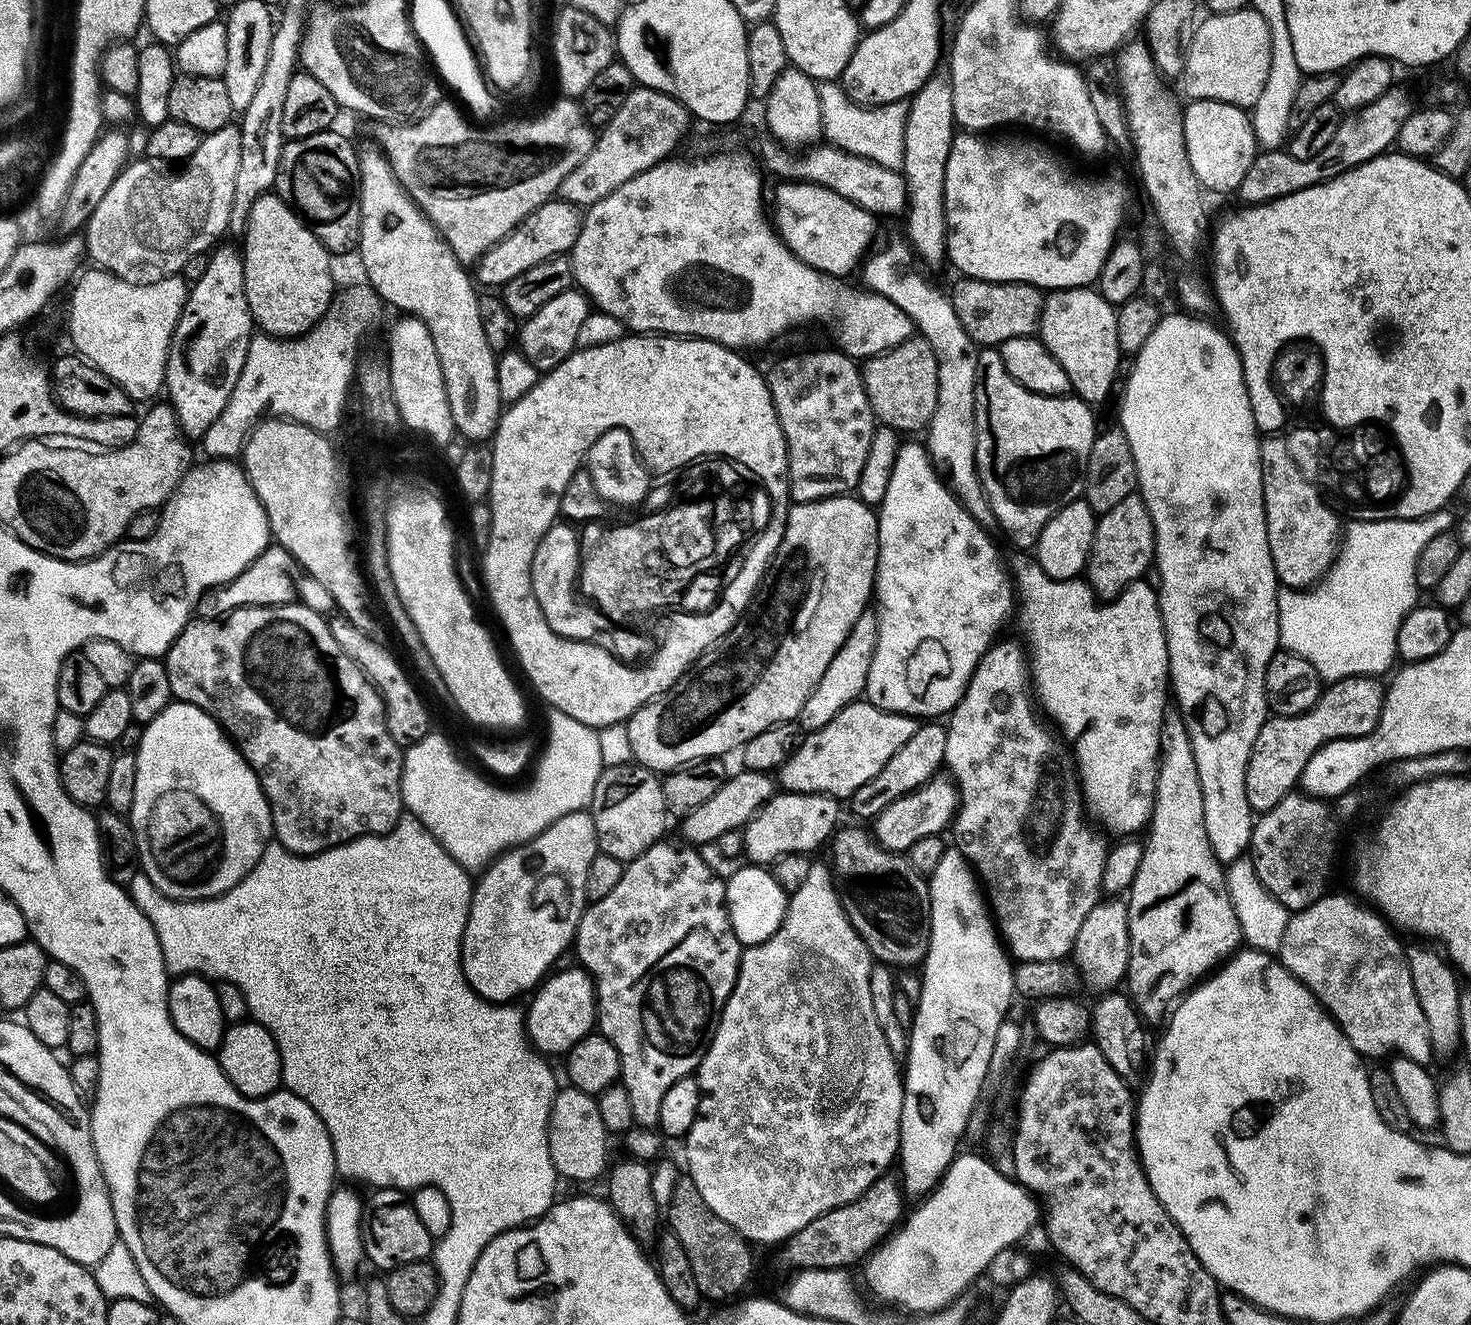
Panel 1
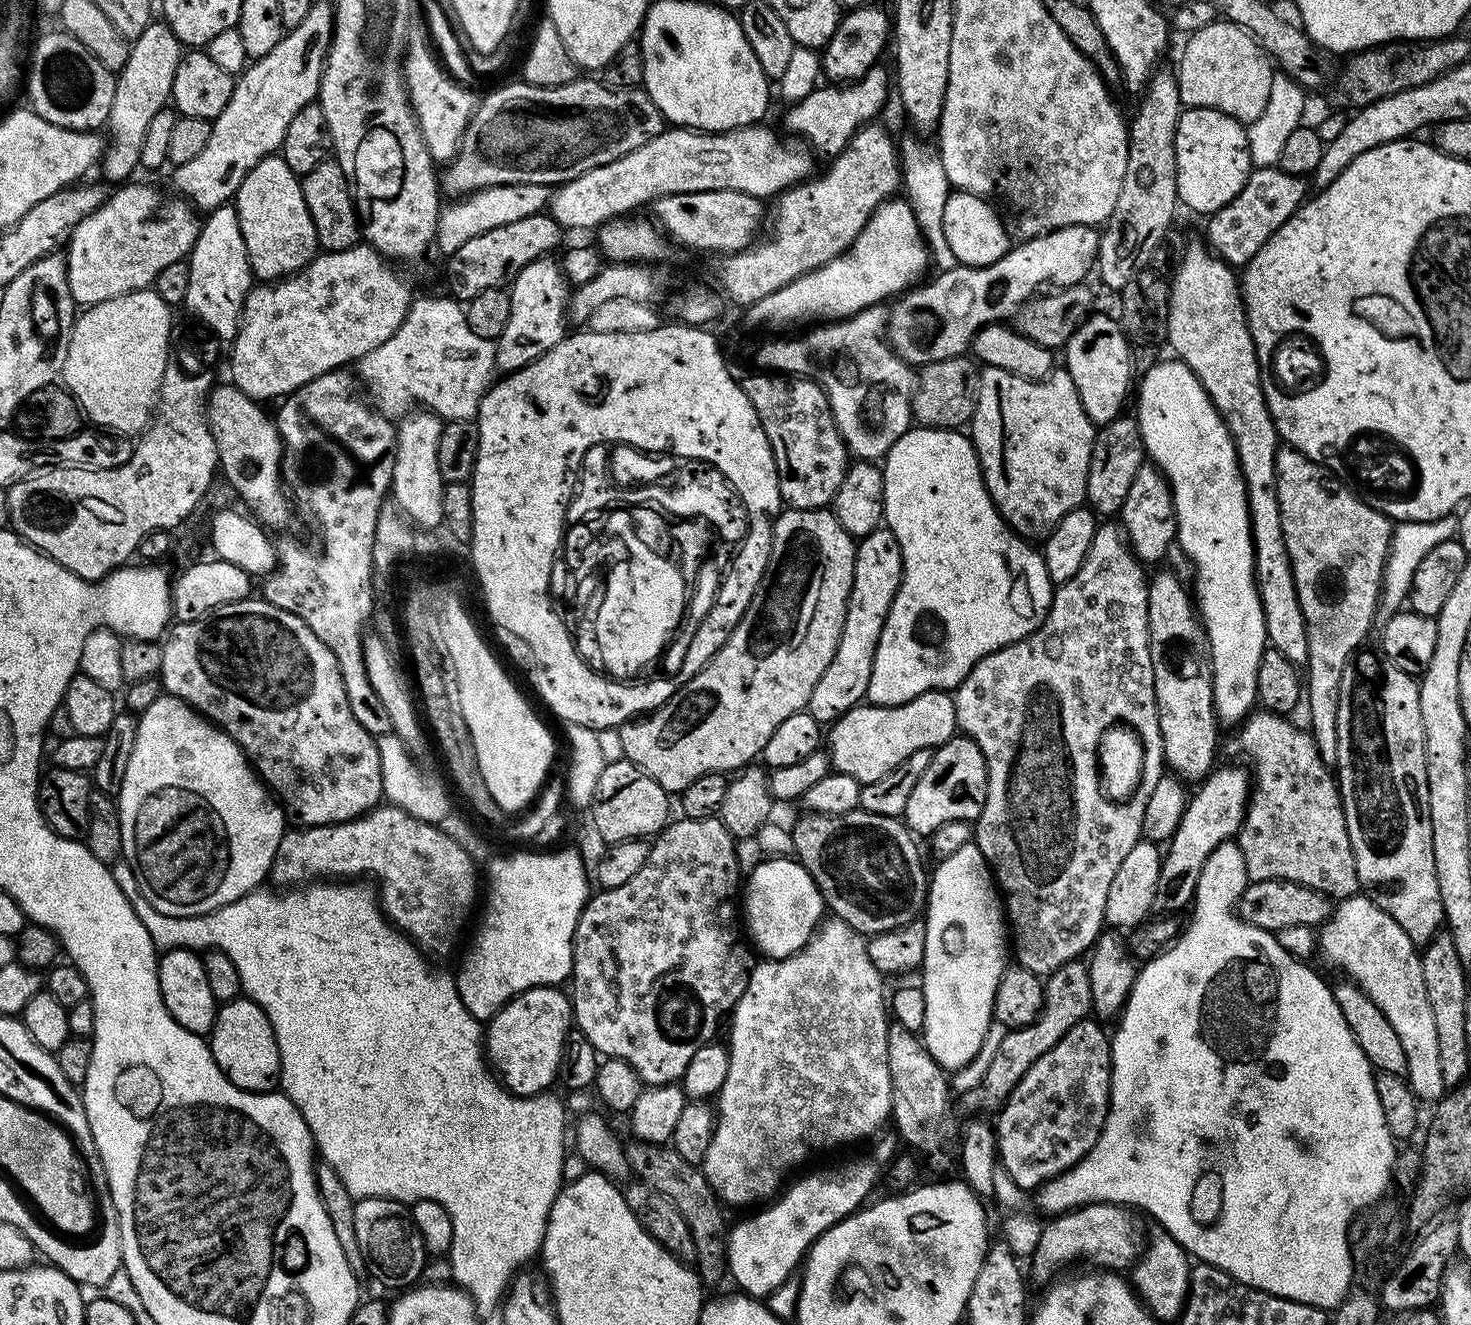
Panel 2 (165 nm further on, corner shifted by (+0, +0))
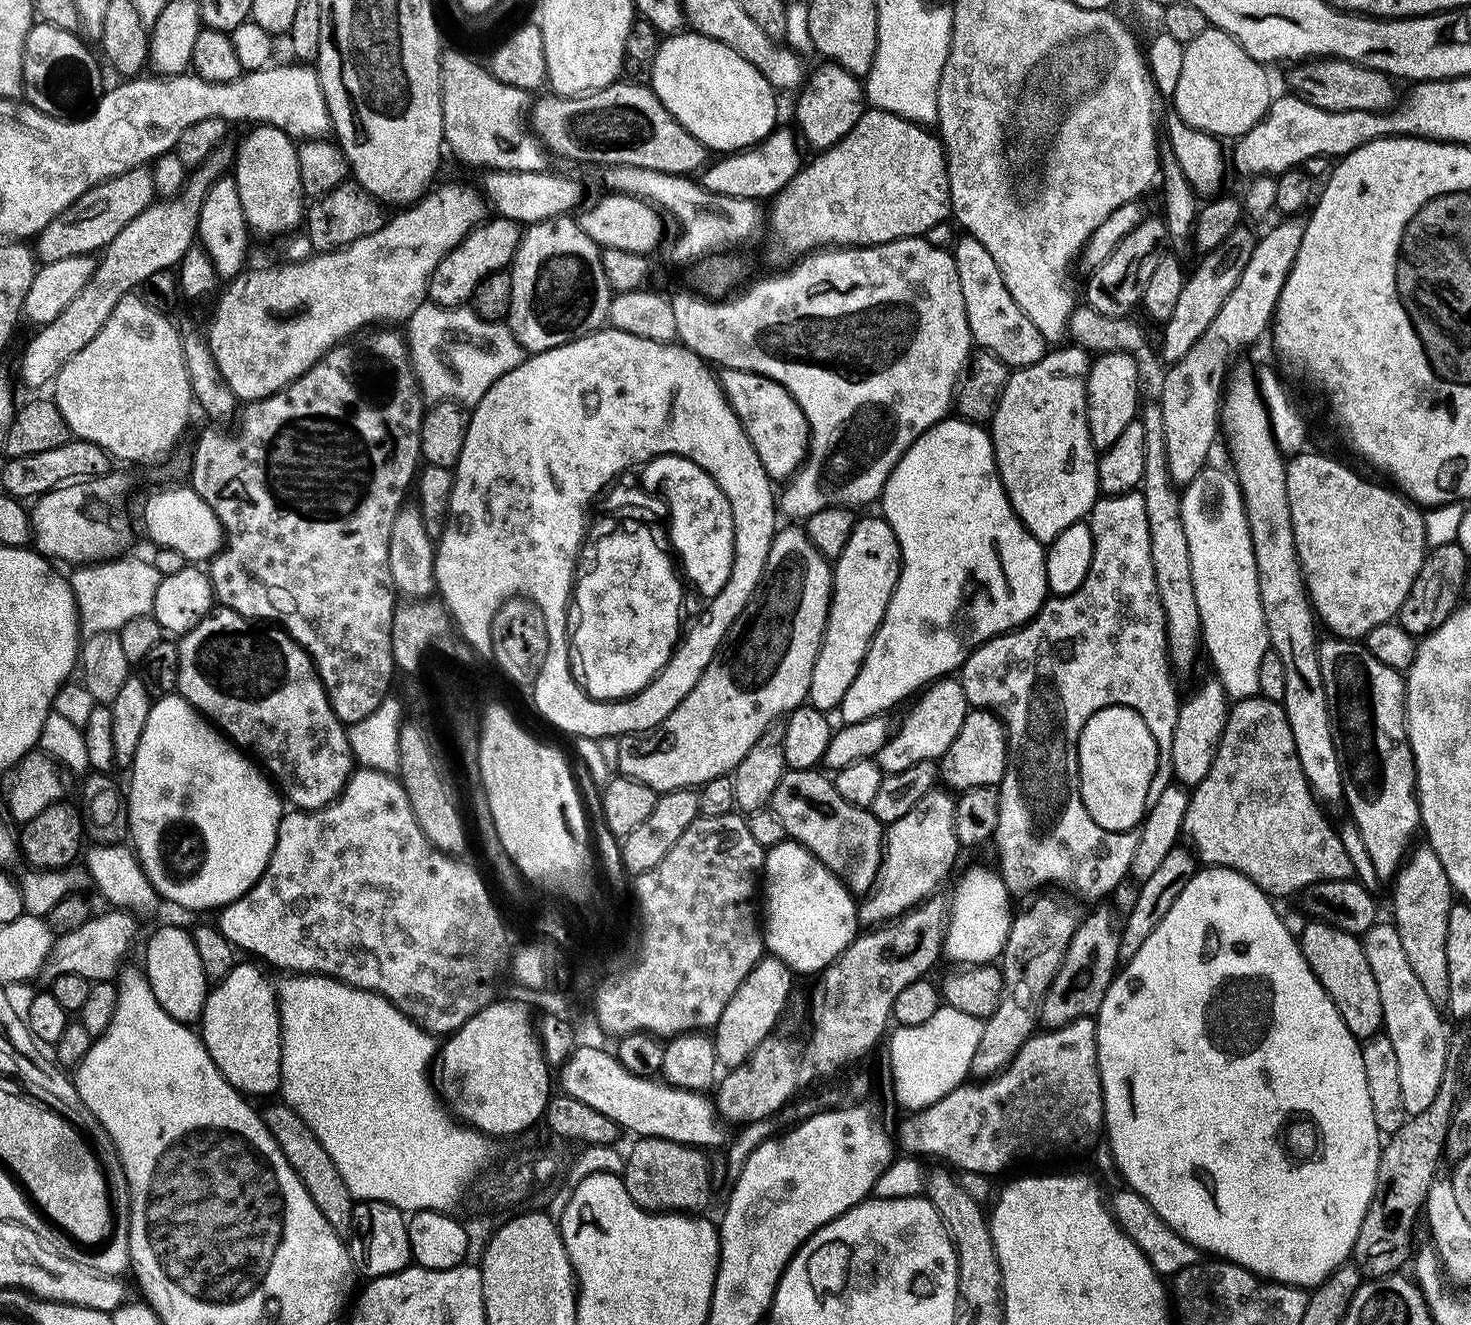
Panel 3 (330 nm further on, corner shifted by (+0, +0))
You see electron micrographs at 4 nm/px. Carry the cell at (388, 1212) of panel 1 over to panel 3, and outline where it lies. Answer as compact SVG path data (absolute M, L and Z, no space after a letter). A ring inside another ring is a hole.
M362 1200L352 1205L352 1231L347 1237L348 1252L352 1256L352 1266L357 1273L364 1278L389 1276L395 1272L401 1272L413 1263L412 1251L410 1250L410 1234L408 1233L408 1221L405 1213L400 1209L390 1206L386 1202L377 1200Z

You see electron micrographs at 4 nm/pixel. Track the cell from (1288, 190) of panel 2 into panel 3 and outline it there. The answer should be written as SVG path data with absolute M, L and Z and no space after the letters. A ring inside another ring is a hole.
M1241 226L1228 235L1226 242L1214 250L1203 253L1200 265L1185 279L1182 286L1182 294L1174 306L1174 314L1170 314L1168 320L1163 321L1164 337L1160 340L1160 352L1164 355L1165 365L1178 362L1190 354L1190 346L1206 334L1210 322L1214 322L1214 314L1222 310L1222 302L1230 298L1230 290L1242 278L1242 270L1246 270L1246 262L1250 262L1250 254L1254 250L1257 237L1247 226Z

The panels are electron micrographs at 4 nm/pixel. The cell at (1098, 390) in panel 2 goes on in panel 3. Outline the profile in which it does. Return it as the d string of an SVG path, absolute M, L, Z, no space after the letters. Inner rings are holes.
M1101 352L1093 359L1088 370L1088 425L1097 453L1114 446L1122 430L1137 419L1141 400L1140 368L1136 360L1137 357L1130 352Z

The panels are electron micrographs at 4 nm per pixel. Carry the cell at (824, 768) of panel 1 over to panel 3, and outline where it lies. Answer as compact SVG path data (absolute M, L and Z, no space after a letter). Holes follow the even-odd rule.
M956 678L935 681L919 693L918 699L920 701L909 710L908 717L898 724L886 746L882 746L882 750L874 758L885 774L906 770L906 766L914 766L914 762L939 761L946 750L950 750L950 742L958 738L958 730L962 730L962 722L970 711L966 694Z

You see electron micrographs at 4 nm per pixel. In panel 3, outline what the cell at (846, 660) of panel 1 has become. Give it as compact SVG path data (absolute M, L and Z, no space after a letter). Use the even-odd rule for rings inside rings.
M883 515L864 516L861 520L859 517L853 523L852 533L842 554L832 564L832 601L828 607L828 621L818 650L818 658L814 658L814 670L810 674L807 703L812 707L826 713L839 709L842 698L846 698L846 690L850 690L854 678L858 678L858 670L862 670L862 662L866 658L870 642L886 614L899 577L900 547L898 538L894 538L894 530L890 530Z

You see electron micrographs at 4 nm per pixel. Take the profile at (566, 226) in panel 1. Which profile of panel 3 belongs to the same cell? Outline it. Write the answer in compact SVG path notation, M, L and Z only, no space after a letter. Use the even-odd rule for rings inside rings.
M505 216L488 218L483 224L476 225L458 242L458 246L454 246L454 250L450 250L450 254L446 254L446 258L442 258L442 262L438 262L438 266L434 266L434 274L430 274L428 279L427 299L433 304L439 304L442 308L458 308L467 305L474 294L474 286L478 286L478 282L482 282L482 278L495 272L505 271L511 265L520 245L521 235L521 225L514 220L506 219Z

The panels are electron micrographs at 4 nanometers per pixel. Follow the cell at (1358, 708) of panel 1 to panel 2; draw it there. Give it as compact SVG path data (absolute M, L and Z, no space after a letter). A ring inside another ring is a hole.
M1247 767L1219 768L1209 772L1197 787L1201 788L1193 795L1191 793L1188 805L1178 822L1178 830L1167 841L1166 851L1160 861L1158 894L1154 894L1153 913L1178 914L1182 908L1187 909L1196 895L1198 874L1202 874L1202 866L1206 858L1210 858L1212 849L1239 833L1244 813L1248 810L1250 772Z

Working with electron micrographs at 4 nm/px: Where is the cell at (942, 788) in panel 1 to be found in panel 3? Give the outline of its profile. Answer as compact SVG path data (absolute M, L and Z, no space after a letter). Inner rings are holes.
M972 708L958 730L958 738L950 742L950 750L939 761L938 772L949 789L987 788L998 786L1006 774L1008 765L1008 729L1003 720L986 708Z

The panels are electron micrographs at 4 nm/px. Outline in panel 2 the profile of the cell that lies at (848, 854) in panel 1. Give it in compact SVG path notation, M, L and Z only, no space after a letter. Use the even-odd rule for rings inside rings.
M863 810L831 816L821 812L803 813L797 824L791 825L794 838L794 856L814 878L822 894L827 911L846 922L861 936L871 938L883 932L893 932L910 922L921 919L928 902L929 873L924 872L917 837L909 832L903 819Z

